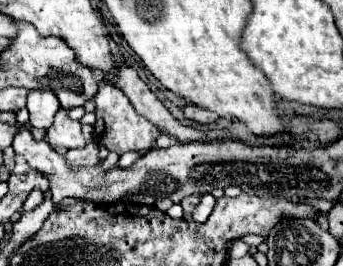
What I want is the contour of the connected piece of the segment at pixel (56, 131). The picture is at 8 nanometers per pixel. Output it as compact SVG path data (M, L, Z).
M59 108L59 112L55 114L55 122L47 130L47 142L51 146L67 146L67 148L85 146L85 138L81 134L81 122L71 120L65 108Z

